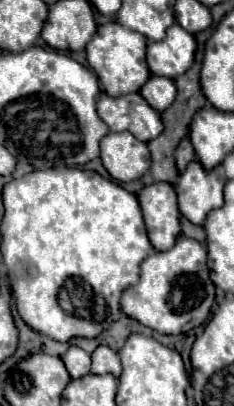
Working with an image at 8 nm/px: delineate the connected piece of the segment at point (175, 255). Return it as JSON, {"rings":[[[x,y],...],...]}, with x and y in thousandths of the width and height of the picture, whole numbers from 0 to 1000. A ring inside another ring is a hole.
{"rings":[[[769,581],[735,616],[658,621],[607,645],[598,695],[521,724],[513,754],[547,783],[573,783],[684,823],[778,823],[872,798],[906,744],[915,700],[889,680],[880,611],[838,591]]]}

